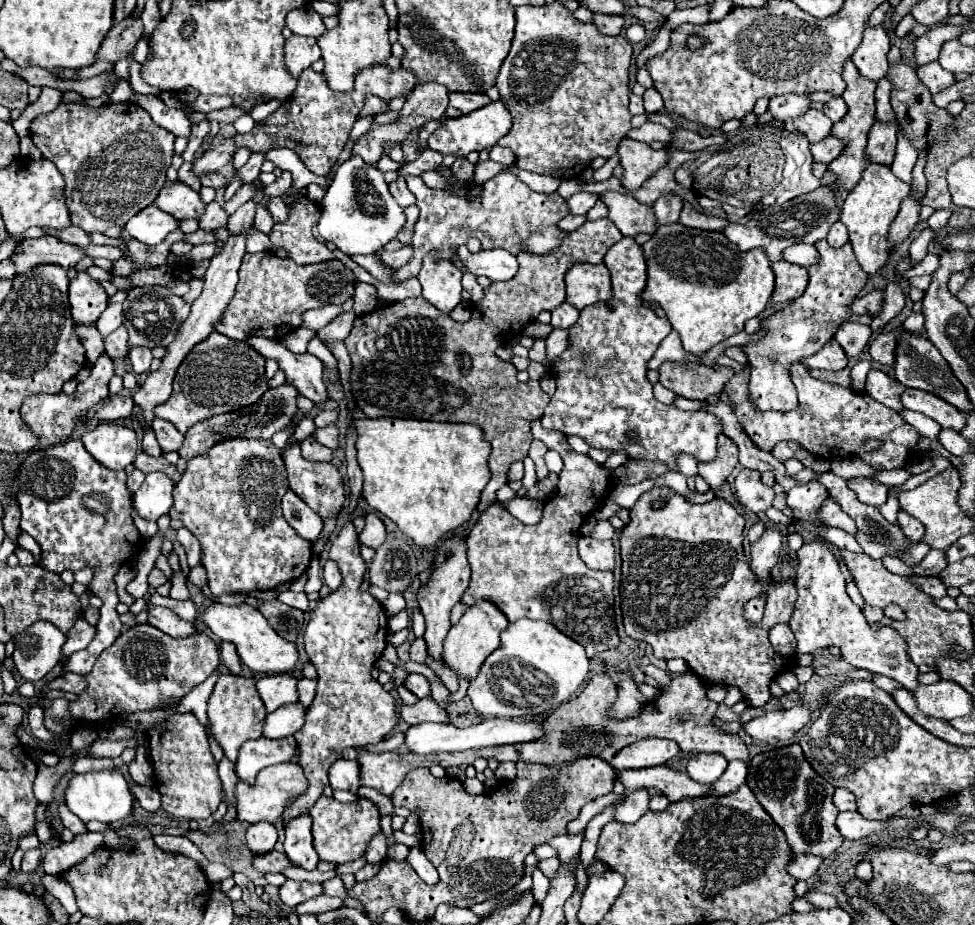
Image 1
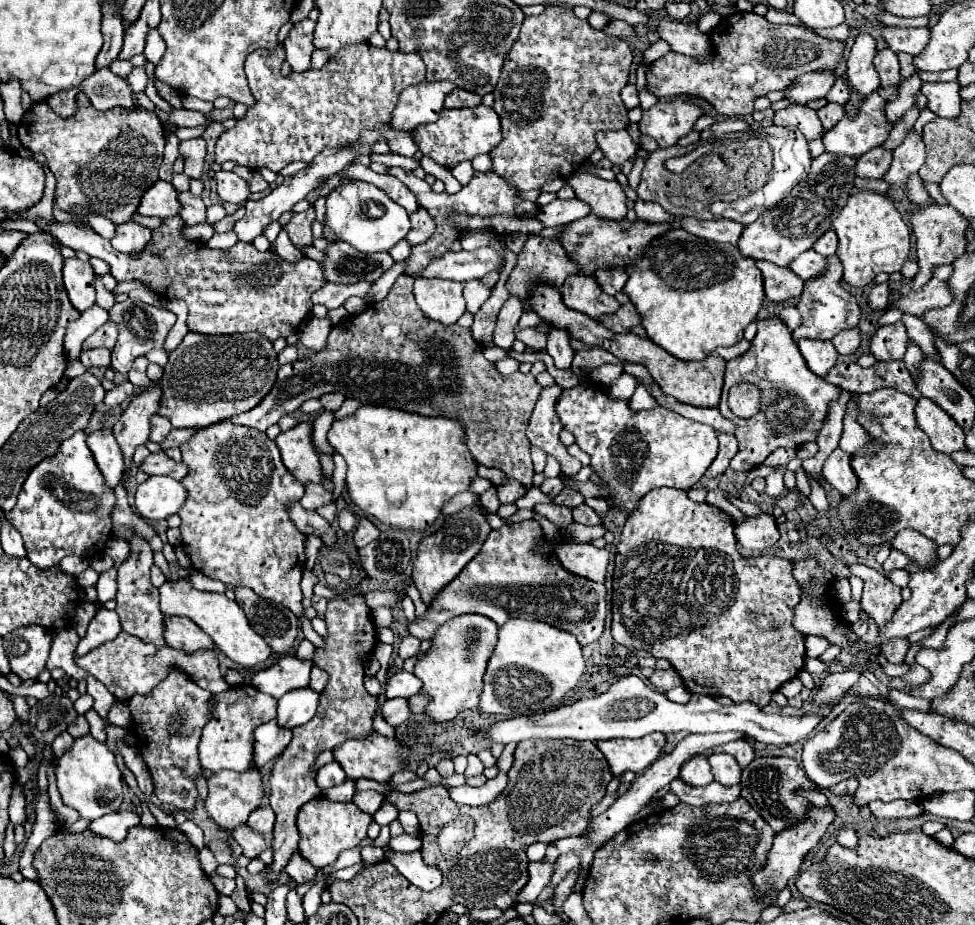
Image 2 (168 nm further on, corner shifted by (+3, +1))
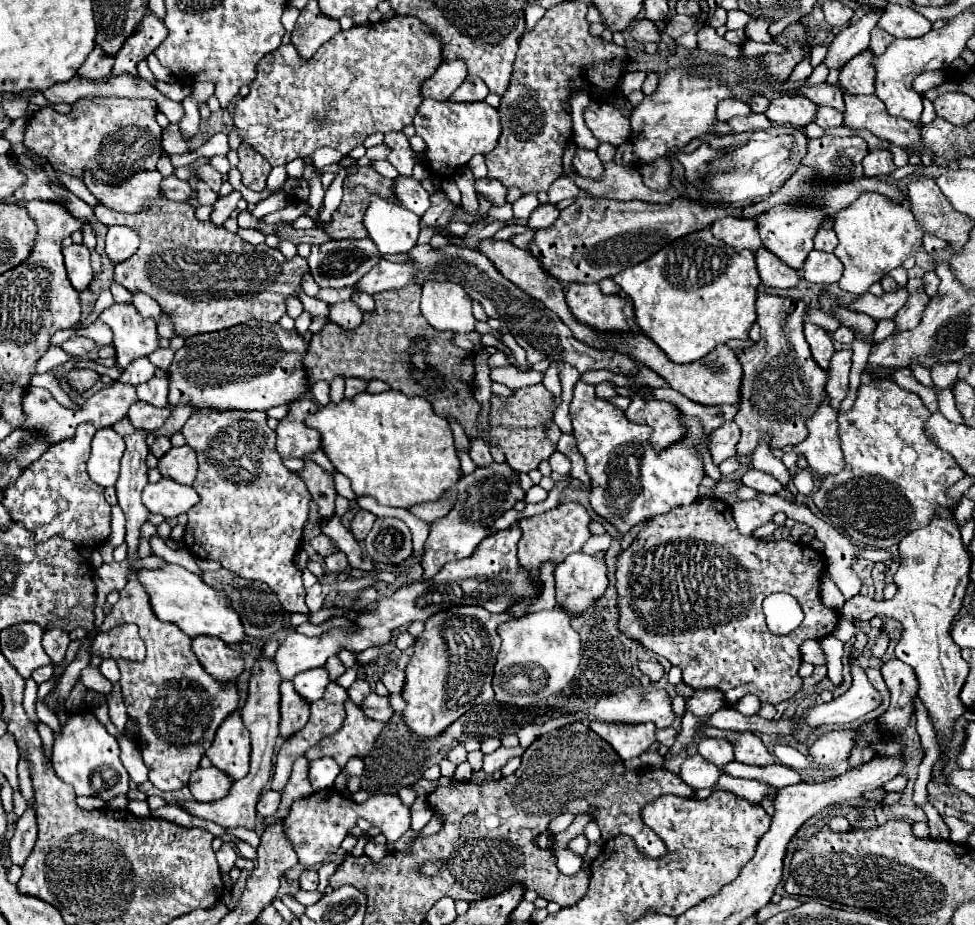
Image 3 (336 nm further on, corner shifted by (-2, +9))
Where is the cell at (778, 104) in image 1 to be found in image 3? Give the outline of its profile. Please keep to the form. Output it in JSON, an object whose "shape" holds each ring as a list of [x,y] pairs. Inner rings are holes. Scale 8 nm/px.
{"shape":[[[873,5],[857,23],[841,29],[841,33],[835,35],[833,43],[829,45],[829,53],[825,57],[827,67],[839,69],[845,61],[853,59],[859,51],[865,51],[869,47],[869,33],[877,25],[881,15],[883,15],[883,7]]]}

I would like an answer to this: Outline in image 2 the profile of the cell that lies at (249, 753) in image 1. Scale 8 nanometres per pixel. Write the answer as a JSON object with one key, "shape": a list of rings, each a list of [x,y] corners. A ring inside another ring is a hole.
{"shape":[[[274,719],[270,723],[260,725],[254,731],[254,765],[264,767],[266,763],[278,759],[290,741],[292,731],[278,727]]]}

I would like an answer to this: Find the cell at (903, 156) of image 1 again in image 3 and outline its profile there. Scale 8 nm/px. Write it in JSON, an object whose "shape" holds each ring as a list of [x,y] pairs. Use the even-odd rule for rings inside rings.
{"shape":[[[887,5],[885,13],[879,19],[879,27],[891,33],[893,37],[921,37],[931,29],[931,23],[911,7]]]}

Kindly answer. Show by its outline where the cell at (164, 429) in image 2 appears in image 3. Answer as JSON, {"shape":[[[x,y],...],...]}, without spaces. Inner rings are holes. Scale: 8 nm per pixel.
{"shape":[[[139,401],[139,403],[135,403],[131,409],[129,409],[129,421],[131,421],[131,425],[135,427],[135,429],[143,429],[143,431],[155,431],[155,429],[159,429],[163,423],[165,423],[165,419],[169,417],[169,409],[165,407],[165,409],[157,409],[157,407],[153,407],[153,405],[149,405],[149,403],[143,403],[143,401]]]}

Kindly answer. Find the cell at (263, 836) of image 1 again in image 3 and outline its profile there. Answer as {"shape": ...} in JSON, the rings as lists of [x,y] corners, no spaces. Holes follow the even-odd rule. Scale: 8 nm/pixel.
{"shape":[[[273,789],[265,791],[265,793],[261,795],[259,803],[257,803],[259,815],[263,815],[263,817],[273,815],[273,813],[277,811],[277,807],[279,807],[279,801],[281,801],[281,793],[279,793],[279,791],[273,791]]]}

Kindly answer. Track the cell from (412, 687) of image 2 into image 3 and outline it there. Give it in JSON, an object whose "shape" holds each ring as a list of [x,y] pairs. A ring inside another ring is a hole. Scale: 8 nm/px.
{"shape":[[[391,669],[391,671],[383,673],[381,683],[389,689],[389,693],[401,693],[403,683],[405,683],[405,673],[399,669]]]}

